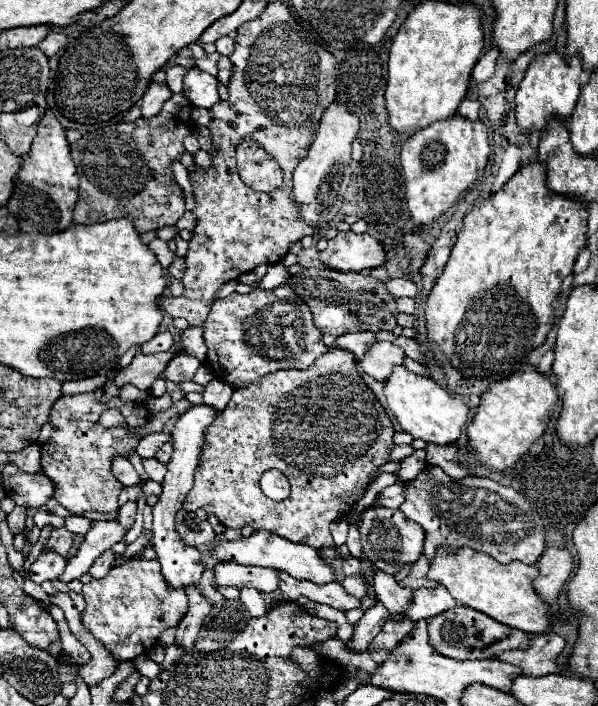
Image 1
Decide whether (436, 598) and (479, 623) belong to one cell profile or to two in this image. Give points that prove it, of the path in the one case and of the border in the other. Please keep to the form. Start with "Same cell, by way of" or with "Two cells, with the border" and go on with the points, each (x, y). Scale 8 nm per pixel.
Two cells, with the border (426, 620), (433, 618), (438, 614), (443, 614), (446, 610), (452, 609), (454, 608), (454, 606), (457, 606), (457, 604)

